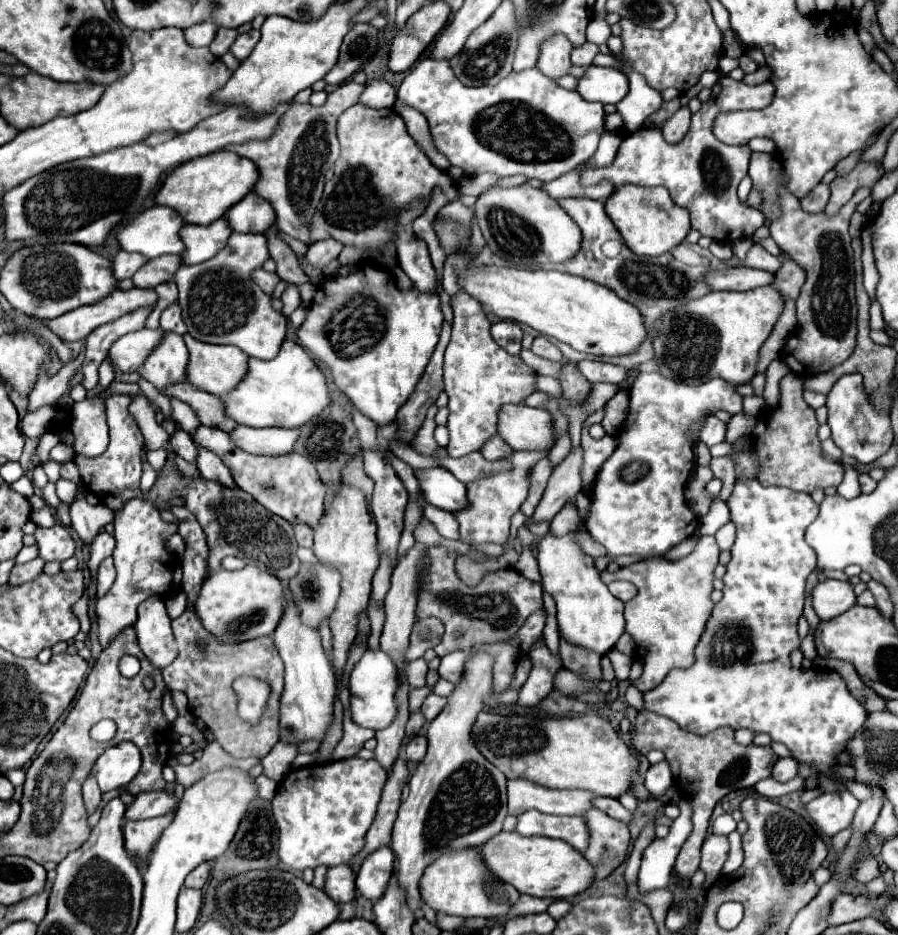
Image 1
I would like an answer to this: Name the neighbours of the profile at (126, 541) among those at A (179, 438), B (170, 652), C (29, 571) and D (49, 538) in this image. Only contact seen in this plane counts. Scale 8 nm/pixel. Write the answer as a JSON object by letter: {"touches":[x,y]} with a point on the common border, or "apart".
{"A":"apart","B":{"touches":[143,601]},"C":"apart","D":"apart"}

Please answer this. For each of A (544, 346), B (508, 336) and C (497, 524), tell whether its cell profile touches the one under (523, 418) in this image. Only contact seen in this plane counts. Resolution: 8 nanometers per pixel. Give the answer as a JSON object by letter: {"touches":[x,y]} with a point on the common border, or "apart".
{"A":"apart","B":"apart","C":{"touches":[531,450]}}

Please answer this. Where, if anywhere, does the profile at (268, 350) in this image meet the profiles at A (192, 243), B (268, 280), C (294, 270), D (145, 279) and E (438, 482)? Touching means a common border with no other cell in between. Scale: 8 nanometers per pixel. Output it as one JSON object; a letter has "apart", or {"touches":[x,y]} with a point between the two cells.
{"A":{"touches":[212,256]},"B":{"touches":[256,284]},"C":{"touches":[267,244]},"D":{"touches":[176,271]},"E":"apart"}

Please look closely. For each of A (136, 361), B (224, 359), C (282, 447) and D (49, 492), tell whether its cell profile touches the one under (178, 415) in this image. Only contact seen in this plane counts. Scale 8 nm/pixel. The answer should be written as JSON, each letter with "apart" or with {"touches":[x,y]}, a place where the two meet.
{"A":"apart","B":"apart","C":"apart","D":"apart"}

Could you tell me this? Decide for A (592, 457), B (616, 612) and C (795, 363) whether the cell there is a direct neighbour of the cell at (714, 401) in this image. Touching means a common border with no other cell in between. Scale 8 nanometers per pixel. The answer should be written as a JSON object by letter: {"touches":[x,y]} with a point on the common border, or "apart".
{"A":{"touches":[607,457]},"B":{"touches":[588,514]},"C":"apart"}

